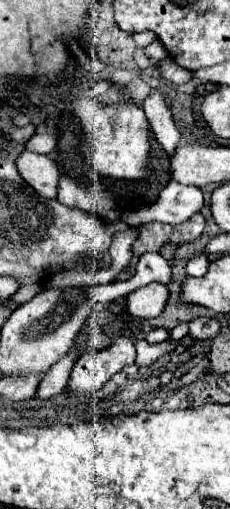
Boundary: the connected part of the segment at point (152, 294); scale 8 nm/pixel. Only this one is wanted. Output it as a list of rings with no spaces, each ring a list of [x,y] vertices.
[[[149,283],[127,295],[127,311],[135,319],[159,317],[167,305],[169,289],[161,283]]]

